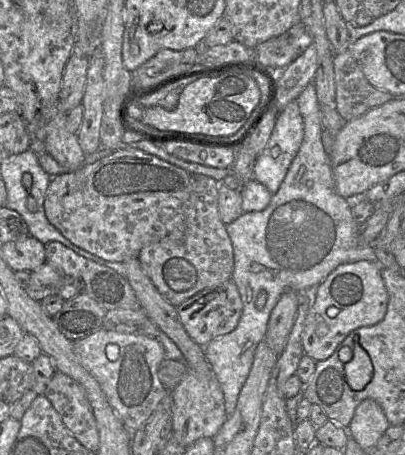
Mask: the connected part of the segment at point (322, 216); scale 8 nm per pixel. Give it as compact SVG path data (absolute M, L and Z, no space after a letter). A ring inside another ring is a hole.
M309 83L295 101L303 120L304 136L278 191L272 195L263 211L243 212L235 221L226 225L233 248L232 280L238 288L243 308L236 328L212 340L203 350L221 385L227 417L235 411L240 391L251 371L256 348L265 338L271 311L282 294L289 290L297 293L312 292L341 264L360 260L377 261L373 246L363 243L360 239L360 226L353 219L351 207L346 199L336 192L330 159L321 141L320 104L314 83Z

